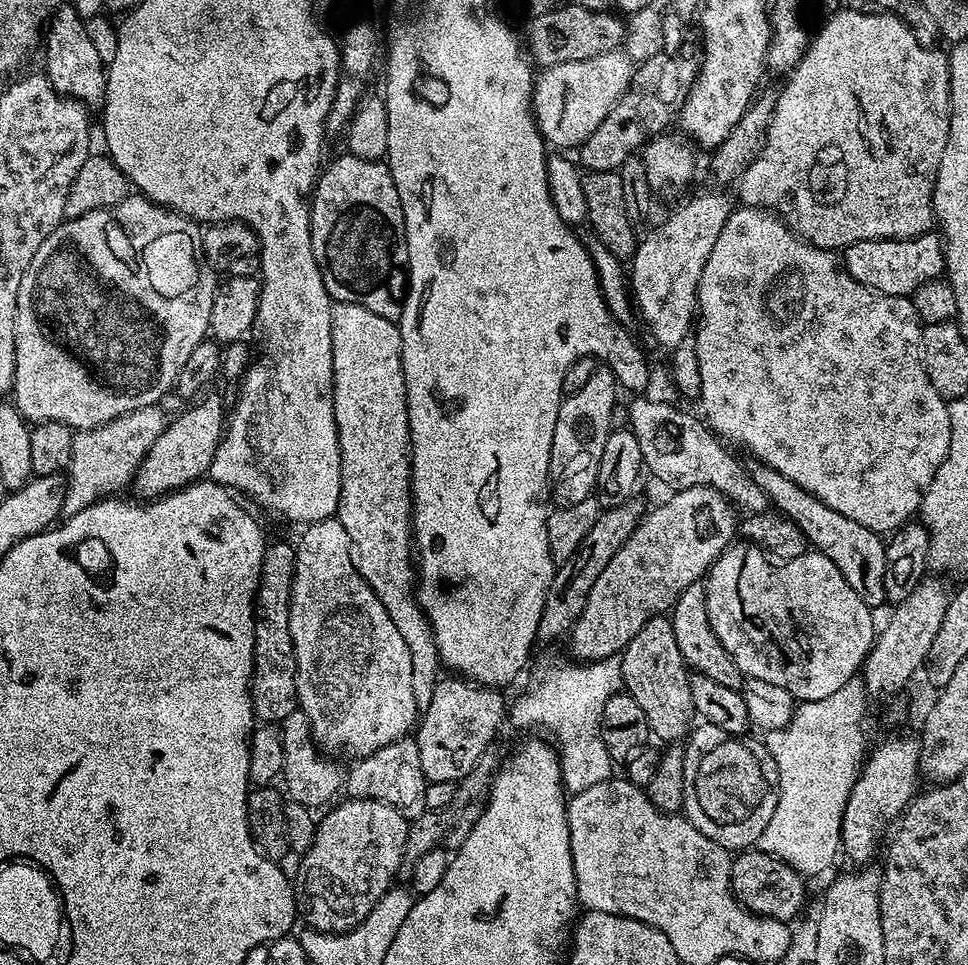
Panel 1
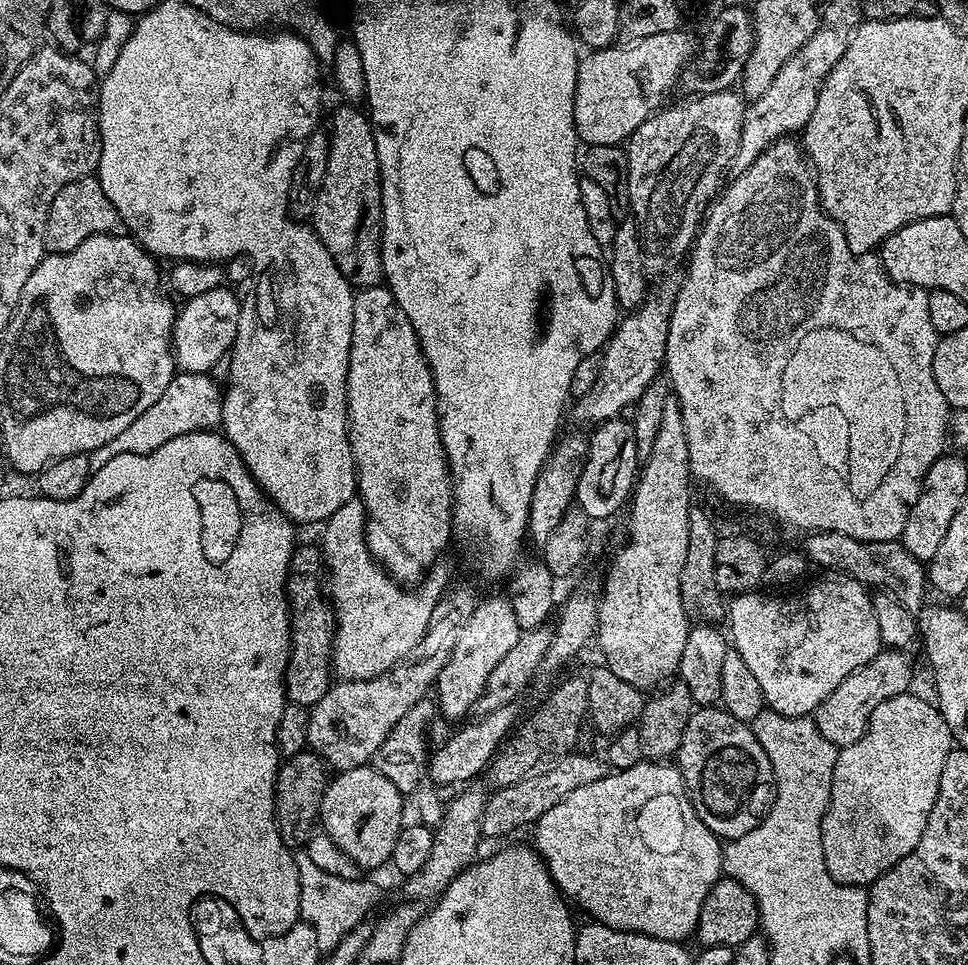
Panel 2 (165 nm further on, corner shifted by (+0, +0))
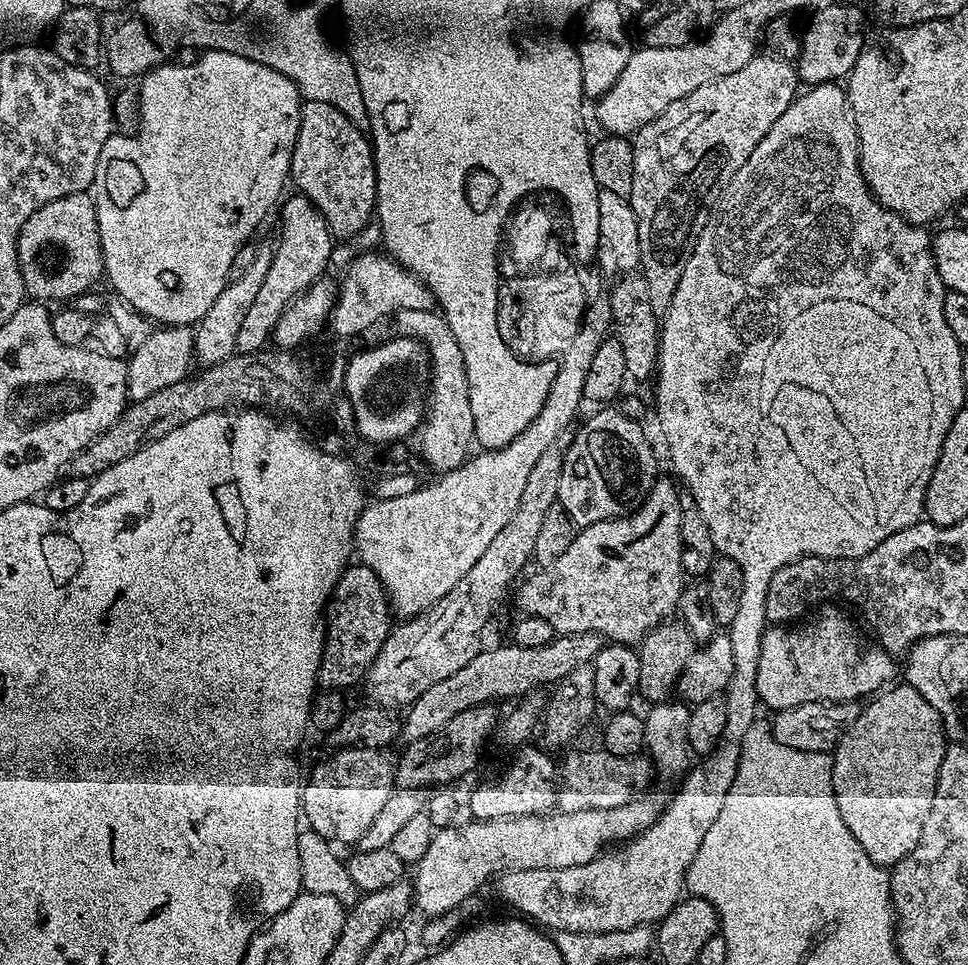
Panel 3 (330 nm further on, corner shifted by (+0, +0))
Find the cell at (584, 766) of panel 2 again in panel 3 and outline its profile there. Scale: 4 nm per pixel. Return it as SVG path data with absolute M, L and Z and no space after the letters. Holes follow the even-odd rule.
M603 750L572 752L558 768L556 803L560 812L578 810L614 810L645 795L652 784L654 765L647 754L619 756Z

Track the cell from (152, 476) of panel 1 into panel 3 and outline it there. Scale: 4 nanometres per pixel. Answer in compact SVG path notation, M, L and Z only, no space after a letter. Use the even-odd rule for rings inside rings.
M299 194L290 196L279 205L280 241L275 241L270 270L266 272L266 279L238 330L237 353L263 349L269 343L267 340L273 339L274 329L288 305L323 277L320 275L327 270L328 263L332 260L334 237L326 226L326 218L316 209L314 202L310 202L310 198Z

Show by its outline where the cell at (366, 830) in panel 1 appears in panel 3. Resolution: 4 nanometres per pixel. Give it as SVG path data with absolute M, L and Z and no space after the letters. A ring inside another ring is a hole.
M342 748L331 754L333 756L322 761L309 776L307 773L306 783L302 788L302 816L307 823L308 820L312 823L309 824L311 831L322 834L322 838L329 842L355 845L362 838L362 834L370 830L374 818L394 790L394 764L391 759L388 761L384 757L383 751L375 748Z

